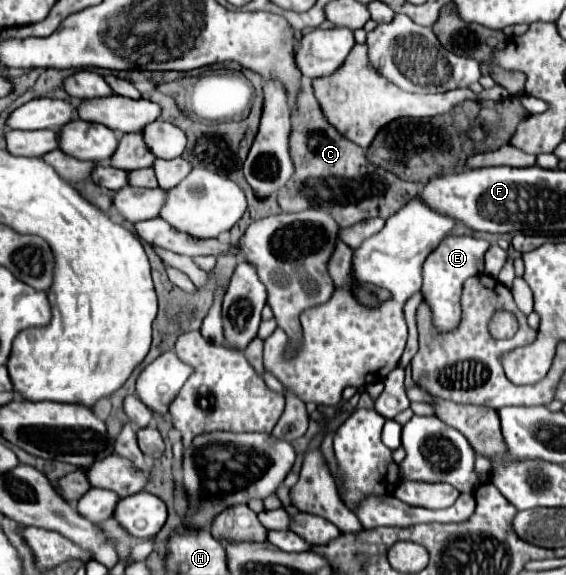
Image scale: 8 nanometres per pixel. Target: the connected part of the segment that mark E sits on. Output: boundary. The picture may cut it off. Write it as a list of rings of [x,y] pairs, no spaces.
[[[448,236],[440,246],[426,258],[422,266],[422,298],[432,310],[432,324],[438,332],[448,332],[458,326],[462,316],[460,296],[462,286],[474,274],[484,274],[484,254],[490,248],[490,242],[474,236]]]

